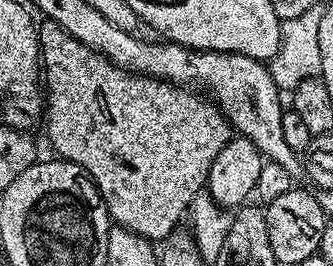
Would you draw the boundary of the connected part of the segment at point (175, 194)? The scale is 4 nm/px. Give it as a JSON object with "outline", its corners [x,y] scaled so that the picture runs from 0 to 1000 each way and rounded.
{"outline":[[[123,75],[114,135],[126,305],[138,323],[144,530],[168,571],[159,579],[177,602],[237,620],[273,665],[318,763],[327,820],[357,857],[387,861],[459,914],[489,910],[532,872],[541,812],[550,801],[556,812],[580,748],[604,737],[655,568],[691,526],[691,474],[673,429],[634,376],[574,331],[357,259],[162,79]]]}

